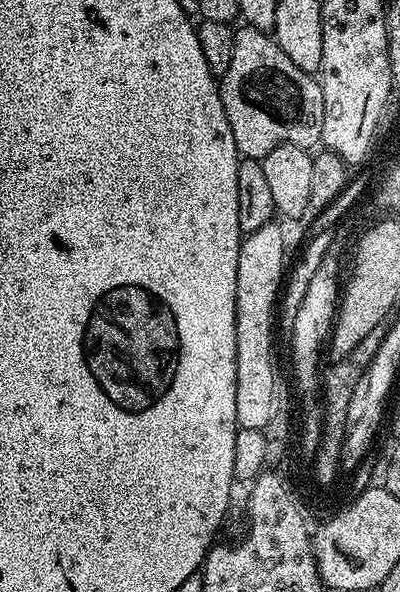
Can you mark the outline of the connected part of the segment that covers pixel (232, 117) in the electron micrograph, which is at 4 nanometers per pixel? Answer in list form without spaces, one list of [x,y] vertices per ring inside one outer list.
[[[246,24],[240,27],[235,30],[229,68],[225,68],[217,82],[240,155],[261,160],[281,144],[297,144],[306,150],[318,147],[325,116],[320,79],[314,73],[297,68],[268,31]]]

